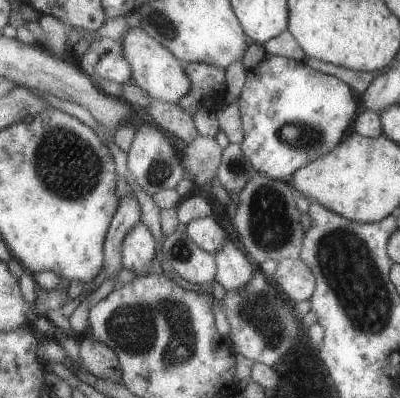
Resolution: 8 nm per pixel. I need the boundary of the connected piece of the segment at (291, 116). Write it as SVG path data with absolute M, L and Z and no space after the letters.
M265 52L253 69L246 70L245 84L237 98L244 135L241 151L256 172L286 181L297 168L325 155L342 140L354 120L358 101L353 89L335 76L312 69L302 60Z

